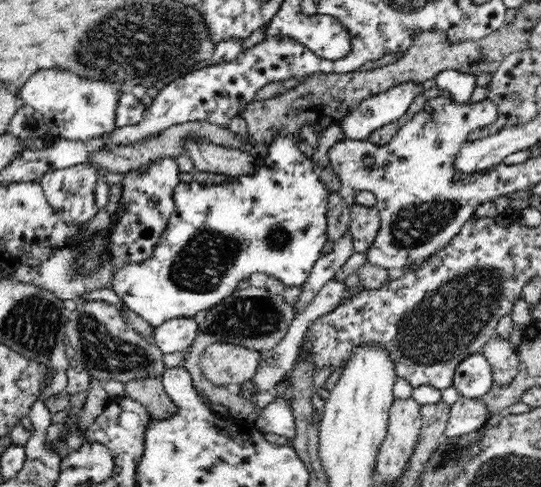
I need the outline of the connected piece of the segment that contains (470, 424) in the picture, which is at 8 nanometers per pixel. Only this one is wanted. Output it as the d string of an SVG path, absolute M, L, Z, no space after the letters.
M462 396L451 405L450 412L444 432L446 439L480 431L490 417L482 401Z

